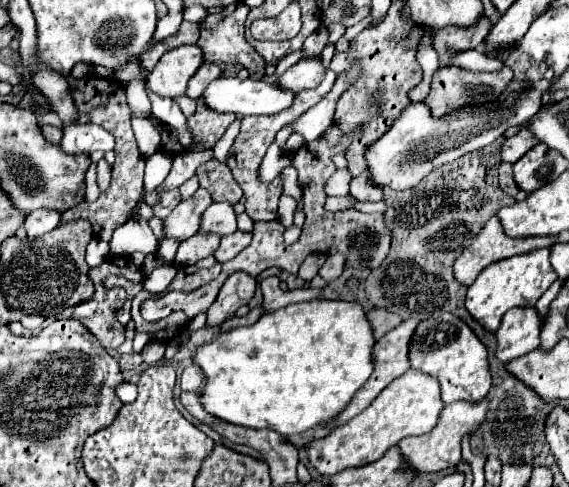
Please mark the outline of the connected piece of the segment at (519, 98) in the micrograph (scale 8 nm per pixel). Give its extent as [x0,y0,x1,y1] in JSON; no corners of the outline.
[365,79,549,191]

